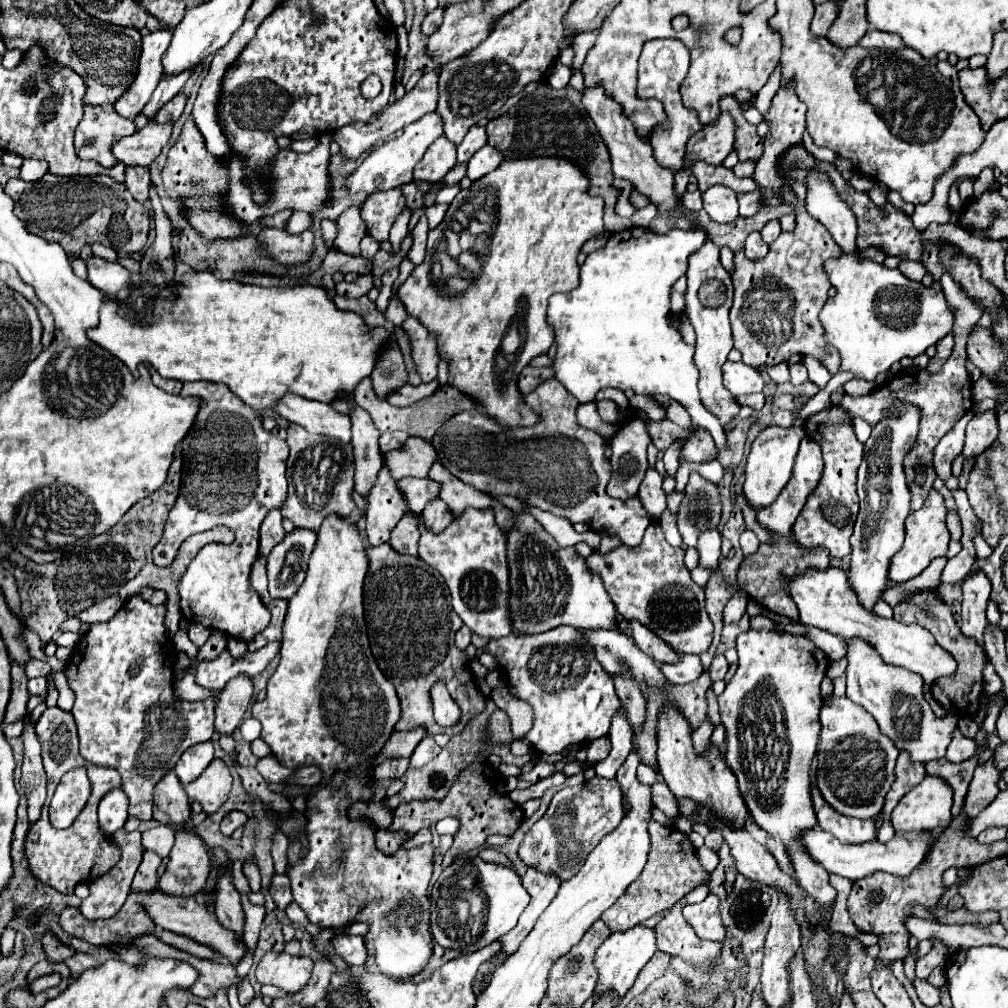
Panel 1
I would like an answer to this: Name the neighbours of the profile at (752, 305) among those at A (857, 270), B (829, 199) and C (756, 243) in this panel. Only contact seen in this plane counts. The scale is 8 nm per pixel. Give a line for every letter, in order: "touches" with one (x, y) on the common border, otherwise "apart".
A: touches (823, 334)
B: touches (824, 226)
C: touches (755, 259)

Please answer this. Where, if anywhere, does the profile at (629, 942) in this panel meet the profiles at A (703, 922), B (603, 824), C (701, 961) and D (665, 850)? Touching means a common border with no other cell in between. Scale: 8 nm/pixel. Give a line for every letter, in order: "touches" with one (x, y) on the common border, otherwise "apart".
A: apart
B: apart
C: touches (655, 939)
D: touches (626, 929)

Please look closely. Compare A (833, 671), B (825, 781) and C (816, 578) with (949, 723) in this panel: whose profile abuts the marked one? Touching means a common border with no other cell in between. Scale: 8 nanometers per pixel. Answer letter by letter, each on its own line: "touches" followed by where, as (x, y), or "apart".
A: touches (847, 664)
B: touches (875, 721)
C: touches (883, 658)

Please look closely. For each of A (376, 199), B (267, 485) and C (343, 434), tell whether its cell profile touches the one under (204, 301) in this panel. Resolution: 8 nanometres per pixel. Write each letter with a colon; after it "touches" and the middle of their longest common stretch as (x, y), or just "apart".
A: apart
B: touches (239, 397)
C: touches (301, 397)

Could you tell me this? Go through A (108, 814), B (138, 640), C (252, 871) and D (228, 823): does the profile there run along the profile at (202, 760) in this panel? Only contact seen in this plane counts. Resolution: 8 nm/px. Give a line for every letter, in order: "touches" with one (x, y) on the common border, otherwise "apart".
A: apart
B: touches (186, 750)
C: apart
D: apart

